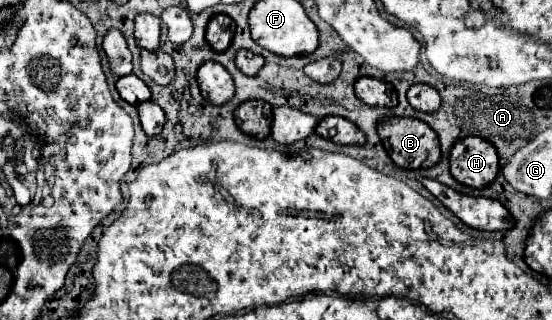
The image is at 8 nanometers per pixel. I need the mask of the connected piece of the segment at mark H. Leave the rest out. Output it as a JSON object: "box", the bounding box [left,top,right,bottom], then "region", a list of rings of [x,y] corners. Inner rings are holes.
{"box":[451,136,499,188],"region":[[[479,136],[457,140],[451,148],[451,174],[457,182],[483,188],[495,180],[499,172],[499,156],[493,144]]]}

